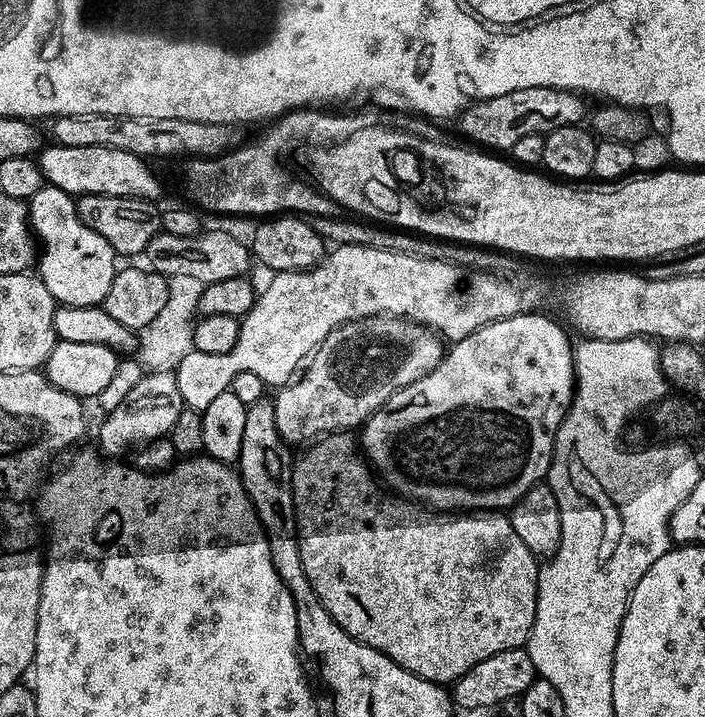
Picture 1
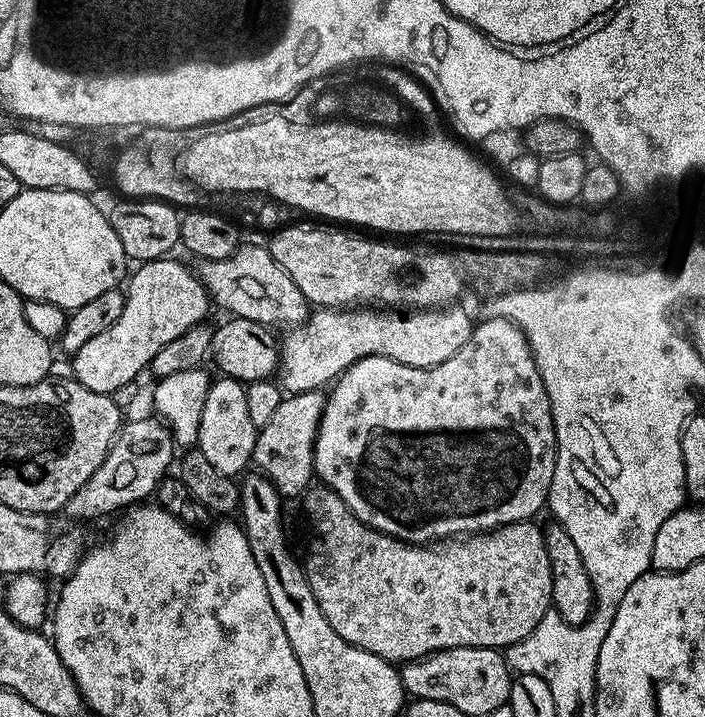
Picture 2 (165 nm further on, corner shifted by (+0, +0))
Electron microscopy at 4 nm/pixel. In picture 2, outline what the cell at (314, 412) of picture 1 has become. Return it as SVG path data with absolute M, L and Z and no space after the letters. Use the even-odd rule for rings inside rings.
M320 390L285 395L278 410L274 410L274 418L270 418L270 422L256 433L252 464L261 468L257 469L279 490L281 497L299 497L313 483L316 435L325 399L325 393Z

